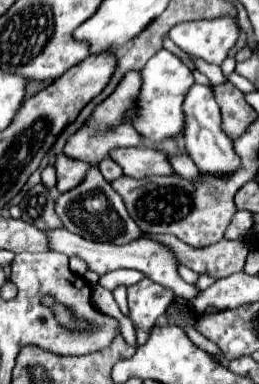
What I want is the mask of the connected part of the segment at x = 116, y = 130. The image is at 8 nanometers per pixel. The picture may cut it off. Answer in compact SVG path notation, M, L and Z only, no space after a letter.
M129 71L123 81L119 83L119 87L93 111L87 127L81 127L77 133L73 133L65 147L63 147L63 153L71 159L77 159L77 161L85 161L89 165L97 165L101 163L111 149L117 149L117 147L143 147L143 137L139 137L139 133L135 129L131 129L131 125L123 119L123 113L127 109L131 109L133 101L135 101L135 95L139 93L139 87L141 87L141 77L137 71Z

